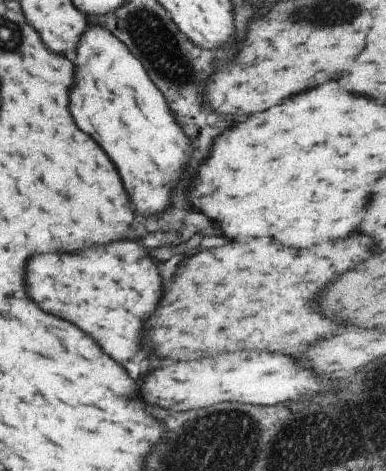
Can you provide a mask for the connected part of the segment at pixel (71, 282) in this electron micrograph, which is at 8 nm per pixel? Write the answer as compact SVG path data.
M114 242L110 246L98 246L96 250L82 250L78 254L38 254L30 260L26 274L30 298L46 312L74 322L80 330L96 338L96 342L114 358L118 364L132 360L144 342L144 322L154 314L162 298L162 278L156 262L150 256L138 260L136 242Z

